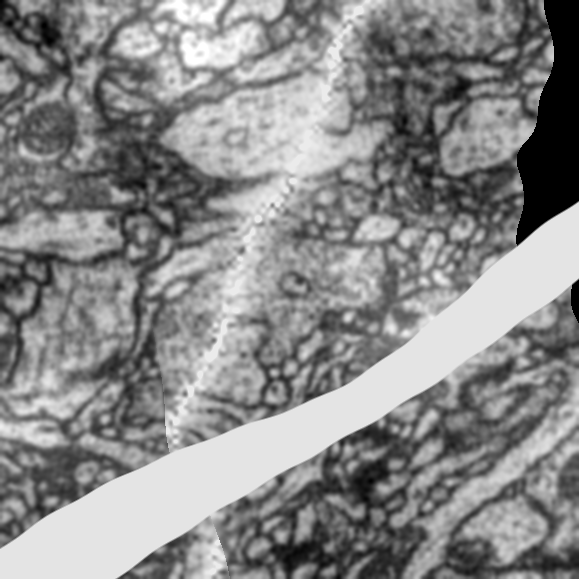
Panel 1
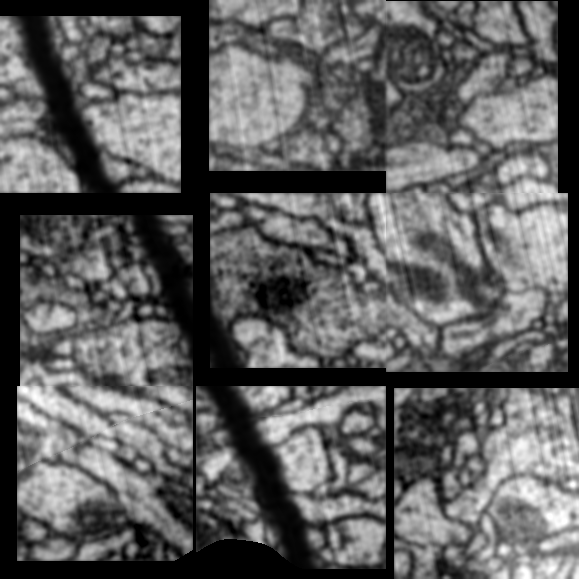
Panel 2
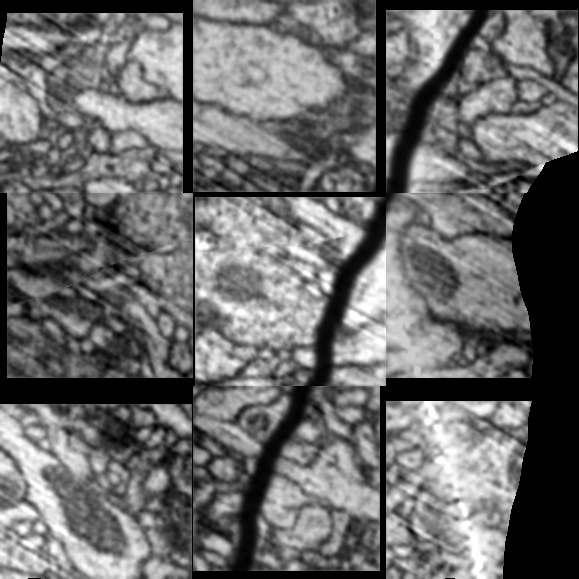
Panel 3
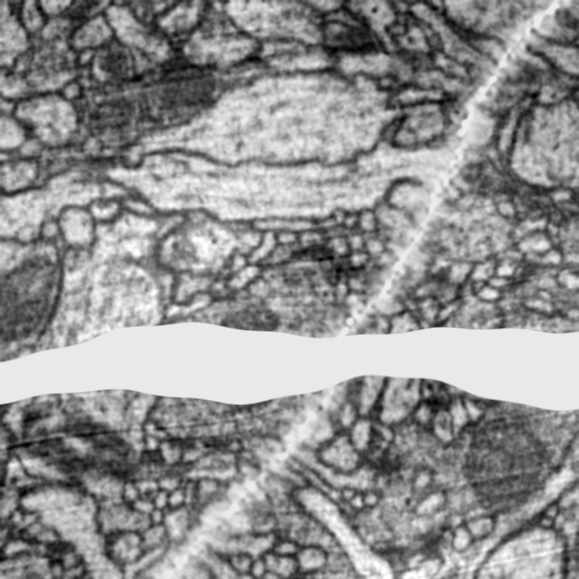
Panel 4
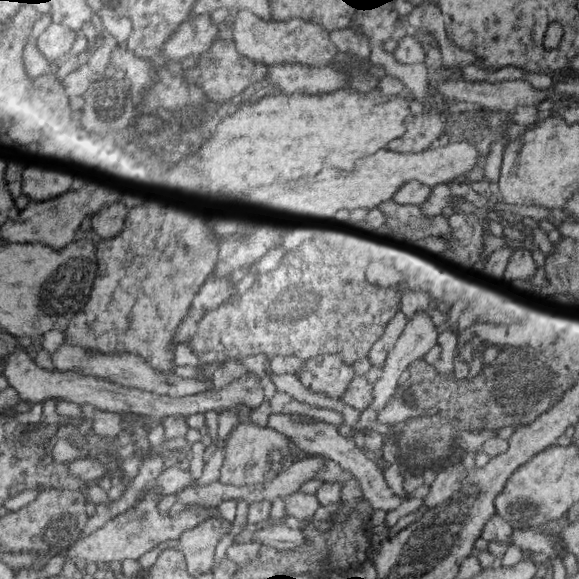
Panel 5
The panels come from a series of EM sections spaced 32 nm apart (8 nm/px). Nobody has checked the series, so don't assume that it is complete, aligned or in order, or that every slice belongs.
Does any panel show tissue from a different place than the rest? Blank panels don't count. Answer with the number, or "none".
none

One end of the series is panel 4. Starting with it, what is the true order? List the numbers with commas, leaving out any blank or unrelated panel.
4, 5, 3, 1, 2

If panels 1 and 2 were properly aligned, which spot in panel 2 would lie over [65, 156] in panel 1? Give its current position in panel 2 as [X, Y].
[393, 87]

